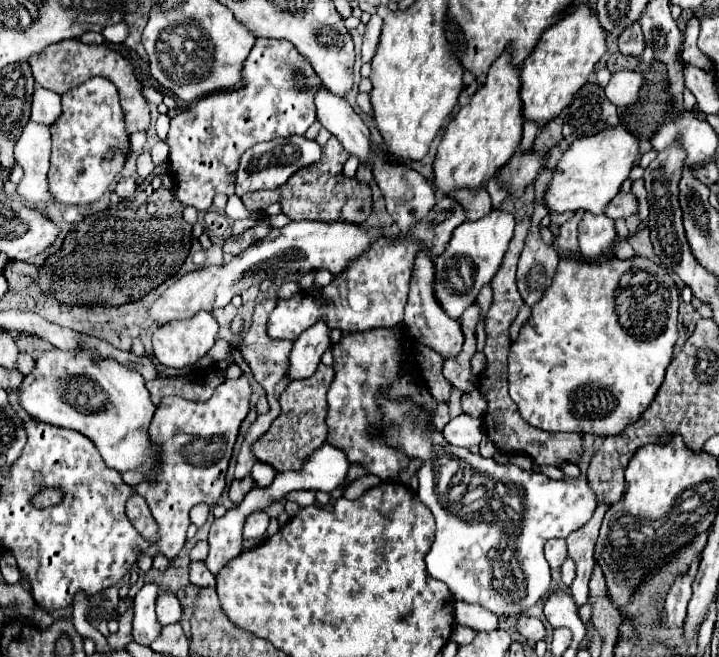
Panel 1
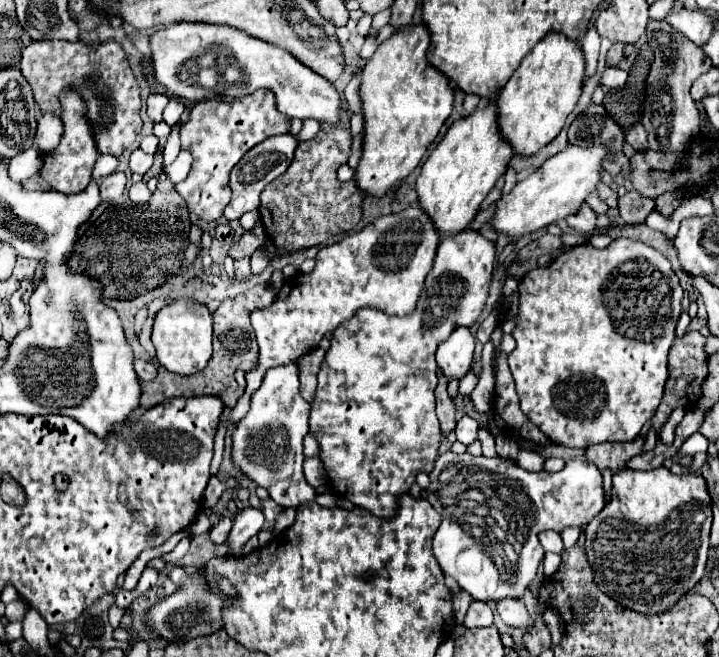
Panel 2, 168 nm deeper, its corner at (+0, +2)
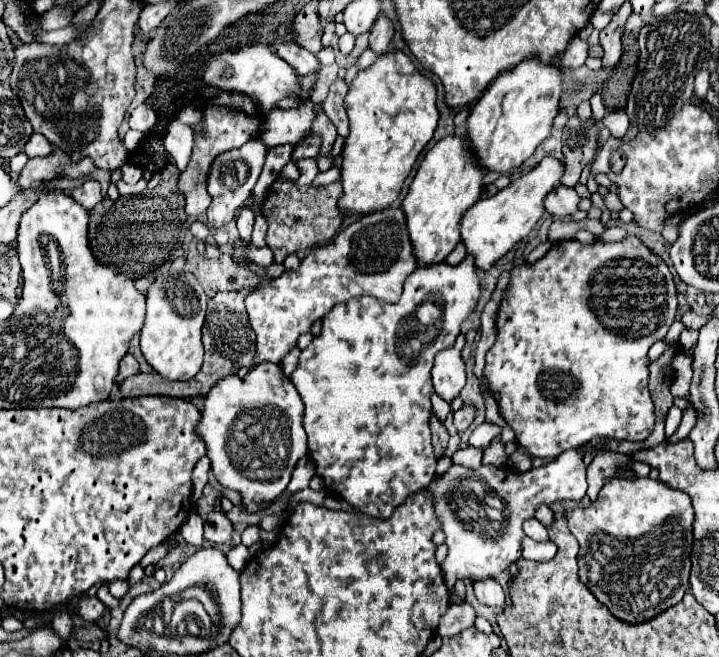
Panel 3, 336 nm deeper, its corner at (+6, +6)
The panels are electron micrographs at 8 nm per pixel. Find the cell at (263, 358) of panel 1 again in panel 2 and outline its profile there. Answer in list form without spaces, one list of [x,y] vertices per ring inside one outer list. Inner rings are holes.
[[[256,285],[252,291],[246,291],[234,299],[226,299],[216,311],[214,311],[214,353],[212,359],[208,363],[208,367],[202,373],[190,375],[190,377],[182,377],[182,375],[174,375],[170,371],[166,371],[164,367],[158,367],[158,375],[154,381],[150,383],[142,383],[142,403],[138,405],[138,409],[130,415],[132,421],[136,421],[144,411],[148,411],[150,407],[162,403],[164,399],[172,399],[172,397],[202,397],[202,395],[216,395],[224,399],[226,407],[234,407],[236,405],[236,379],[234,379],[234,371],[242,369],[242,371],[250,371],[256,363],[258,363],[258,345],[256,345],[256,337],[252,333],[252,325],[250,325],[250,313],[258,307],[270,305],[270,301],[276,299],[276,293],[268,287],[268,285]]]

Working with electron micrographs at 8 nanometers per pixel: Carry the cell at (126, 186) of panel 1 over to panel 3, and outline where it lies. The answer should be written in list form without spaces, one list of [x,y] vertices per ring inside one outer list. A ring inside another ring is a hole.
[[[90,179],[90,181],[86,181],[82,187],[74,189],[74,191],[70,193],[70,197],[74,197],[84,209],[92,209],[94,205],[98,205],[98,203],[102,201],[100,183],[94,181],[94,179]]]

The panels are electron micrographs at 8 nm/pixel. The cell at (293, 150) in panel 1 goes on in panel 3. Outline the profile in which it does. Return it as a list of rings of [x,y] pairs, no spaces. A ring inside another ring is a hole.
[[[256,137],[248,143],[244,143],[242,147],[216,157],[216,165],[212,165],[212,173],[208,175],[208,191],[212,193],[212,205],[208,207],[206,215],[208,215],[210,227],[224,227],[226,223],[230,223],[234,219],[236,209],[250,197],[250,193],[262,173],[268,151],[270,151],[270,147],[260,137]]]

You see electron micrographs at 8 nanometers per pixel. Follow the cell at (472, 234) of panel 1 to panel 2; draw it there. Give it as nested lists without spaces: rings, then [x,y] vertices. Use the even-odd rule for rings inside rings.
[[[472,229],[446,237],[438,245],[434,267],[426,275],[422,297],[418,299],[414,313],[406,317],[390,317],[380,309],[360,309],[350,321],[338,325],[336,337],[332,335],[330,349],[318,371],[310,433],[318,441],[320,461],[332,491],[376,517],[394,517],[398,511],[398,497],[408,493],[416,483],[416,475],[434,469],[442,439],[438,417],[434,413],[434,389],[438,385],[434,353],[438,341],[446,341],[456,327],[472,327],[480,317],[492,283],[494,253],[494,243]]]

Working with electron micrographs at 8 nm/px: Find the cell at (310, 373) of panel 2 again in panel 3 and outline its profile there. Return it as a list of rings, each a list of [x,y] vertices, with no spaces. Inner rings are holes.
[[[296,347],[296,349],[292,349],[292,353],[288,353],[288,357],[284,357],[284,361],[280,363],[280,367],[282,367],[282,371],[290,377],[292,373],[294,373],[294,369],[298,367],[298,357],[300,357],[300,349]]]

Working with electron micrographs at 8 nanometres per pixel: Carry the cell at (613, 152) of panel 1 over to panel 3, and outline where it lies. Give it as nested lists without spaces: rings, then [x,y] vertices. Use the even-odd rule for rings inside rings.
[[[546,157],[532,171],[512,179],[508,187],[500,189],[492,197],[480,199],[466,211],[466,217],[462,217],[462,241],[466,243],[466,251],[476,257],[476,267],[490,269],[500,257],[504,257],[520,239],[524,239],[534,229],[534,225],[546,211],[546,195],[562,185],[562,175],[564,163],[556,157]]]

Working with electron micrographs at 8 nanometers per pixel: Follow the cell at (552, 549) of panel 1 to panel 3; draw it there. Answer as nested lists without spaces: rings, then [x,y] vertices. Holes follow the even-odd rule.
[[[528,519],[524,523],[524,533],[536,541],[548,541],[548,529],[538,519]]]

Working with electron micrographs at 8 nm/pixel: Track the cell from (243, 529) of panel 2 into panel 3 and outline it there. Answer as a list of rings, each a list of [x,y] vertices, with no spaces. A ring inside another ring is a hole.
[[[214,511],[208,515],[204,523],[204,537],[212,543],[230,543],[234,535],[234,525],[222,511]]]

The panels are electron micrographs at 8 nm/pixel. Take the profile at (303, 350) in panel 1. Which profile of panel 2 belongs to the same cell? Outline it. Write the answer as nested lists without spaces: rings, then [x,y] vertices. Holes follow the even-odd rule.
[[[290,363],[266,371],[262,385],[252,395],[250,411],[236,423],[232,433],[232,465],[258,487],[266,487],[282,507],[300,507],[316,497],[302,471],[302,441],[308,433],[308,417],[310,403],[298,393],[298,365]]]

